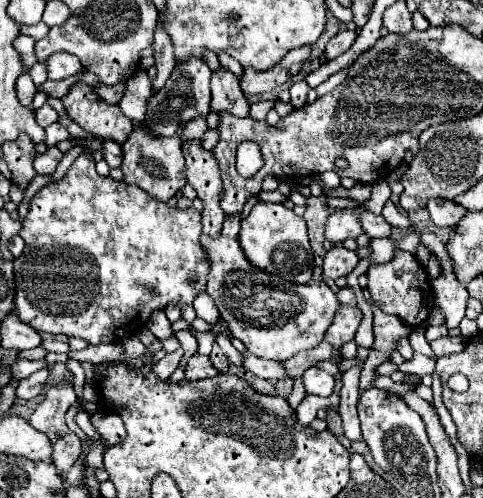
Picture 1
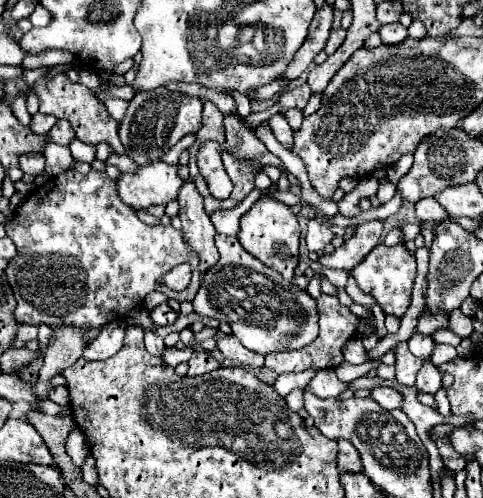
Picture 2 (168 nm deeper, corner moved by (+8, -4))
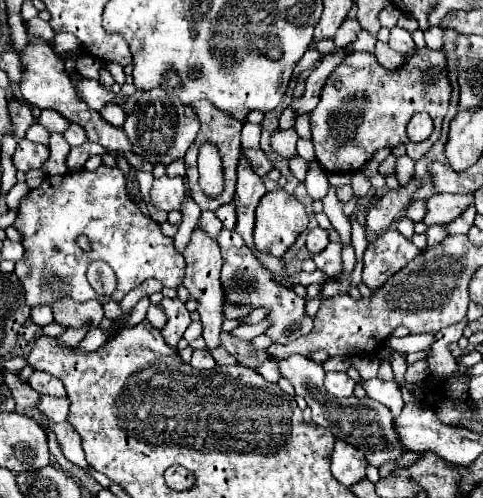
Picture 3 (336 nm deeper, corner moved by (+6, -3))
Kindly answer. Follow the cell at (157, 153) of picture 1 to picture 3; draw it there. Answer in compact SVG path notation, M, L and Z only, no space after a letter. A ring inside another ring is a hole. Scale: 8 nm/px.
M160 177L154 179L152 183L152 203L162 209L162 211L180 211L182 203L184 203L184 195L186 195L186 187L182 183L182 177Z

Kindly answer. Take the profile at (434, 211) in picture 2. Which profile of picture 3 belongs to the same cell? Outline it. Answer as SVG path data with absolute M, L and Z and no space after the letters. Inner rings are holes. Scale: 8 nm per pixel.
M416 199L416 201L406 209L406 217L408 217L408 219L412 219L414 223L422 221L422 219L424 219L424 215L426 215L426 203L424 203L422 199Z

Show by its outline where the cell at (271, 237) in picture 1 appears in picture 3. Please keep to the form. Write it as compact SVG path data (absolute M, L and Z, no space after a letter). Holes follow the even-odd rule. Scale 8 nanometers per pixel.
M284 189L268 191L258 209L256 209L256 227L254 227L254 243L262 253L270 253L276 257L282 257L288 247L296 241L296 237L308 227L308 215L304 205Z

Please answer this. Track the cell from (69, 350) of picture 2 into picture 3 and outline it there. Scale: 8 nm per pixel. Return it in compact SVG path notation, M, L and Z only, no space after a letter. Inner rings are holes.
M70 295L58 299L52 305L52 311L54 311L54 321L58 321L66 327L82 327L86 321L92 321L92 325L98 327L104 317L102 305L98 301L78 303Z

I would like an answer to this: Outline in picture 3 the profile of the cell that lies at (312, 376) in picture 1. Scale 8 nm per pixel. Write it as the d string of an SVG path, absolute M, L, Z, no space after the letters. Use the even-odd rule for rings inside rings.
M326 373L324 387L334 397L352 397L356 381L350 379L346 373Z

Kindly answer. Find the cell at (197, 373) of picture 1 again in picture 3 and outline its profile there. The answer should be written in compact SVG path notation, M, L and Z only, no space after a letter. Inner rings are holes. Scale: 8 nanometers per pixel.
M196 349L194 355L192 355L190 365L192 365L194 369L212 369L212 367L216 365L216 361L212 359L212 355L210 355L208 349Z

